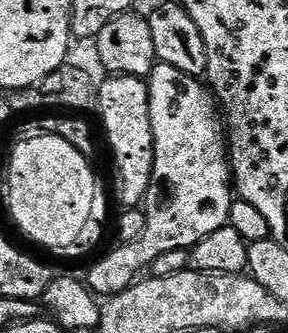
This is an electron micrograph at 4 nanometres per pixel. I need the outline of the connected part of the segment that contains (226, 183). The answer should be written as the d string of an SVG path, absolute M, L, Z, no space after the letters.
M157 62L146 81L150 124L154 132L154 172L148 196L142 203L146 228L142 236L138 236L138 240L117 245L117 250L102 255L93 264L90 289L93 294L105 299L126 292L126 288L133 286L151 267L152 262L158 260L158 256L162 256L162 252L191 251L193 246L206 240L210 232L218 232L218 228L229 225L228 217L234 201L234 179L230 151L226 145L226 130L222 125L222 114L211 89L201 79L192 78L186 72L178 72L178 68L170 68L170 64L165 62Z

